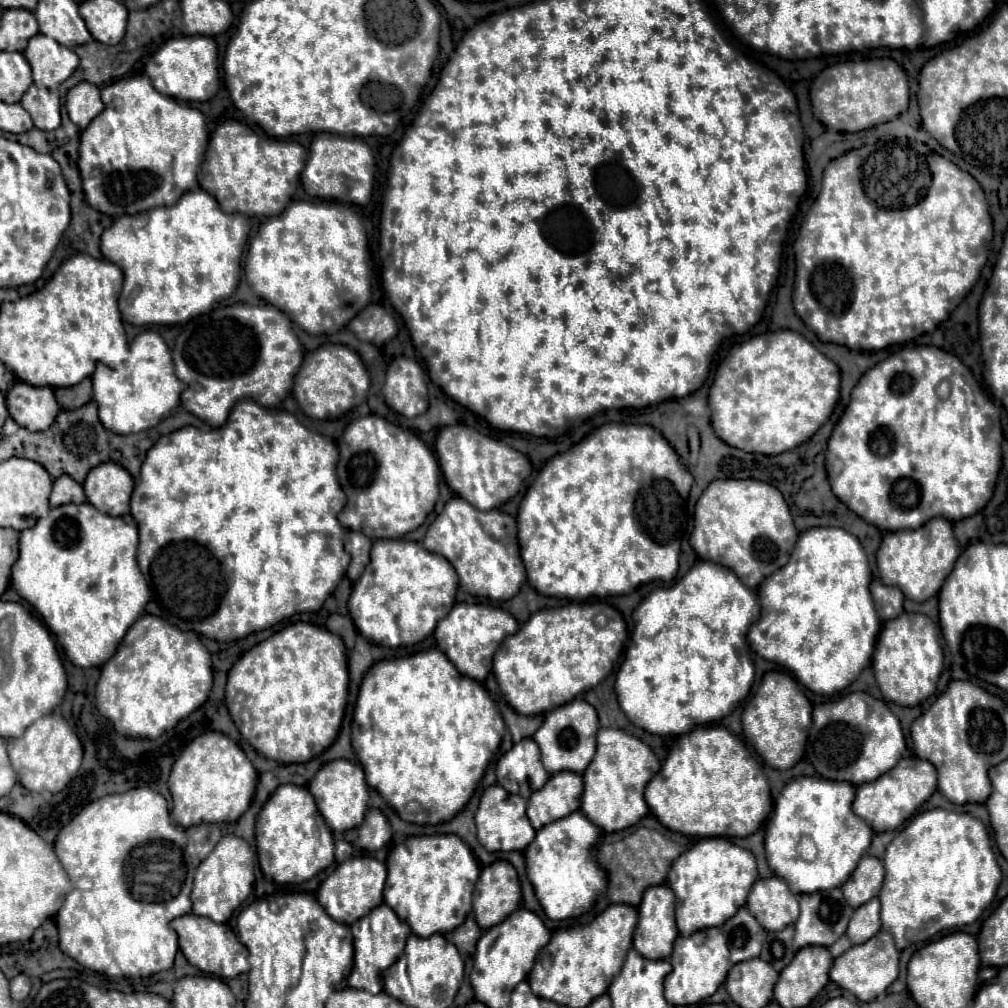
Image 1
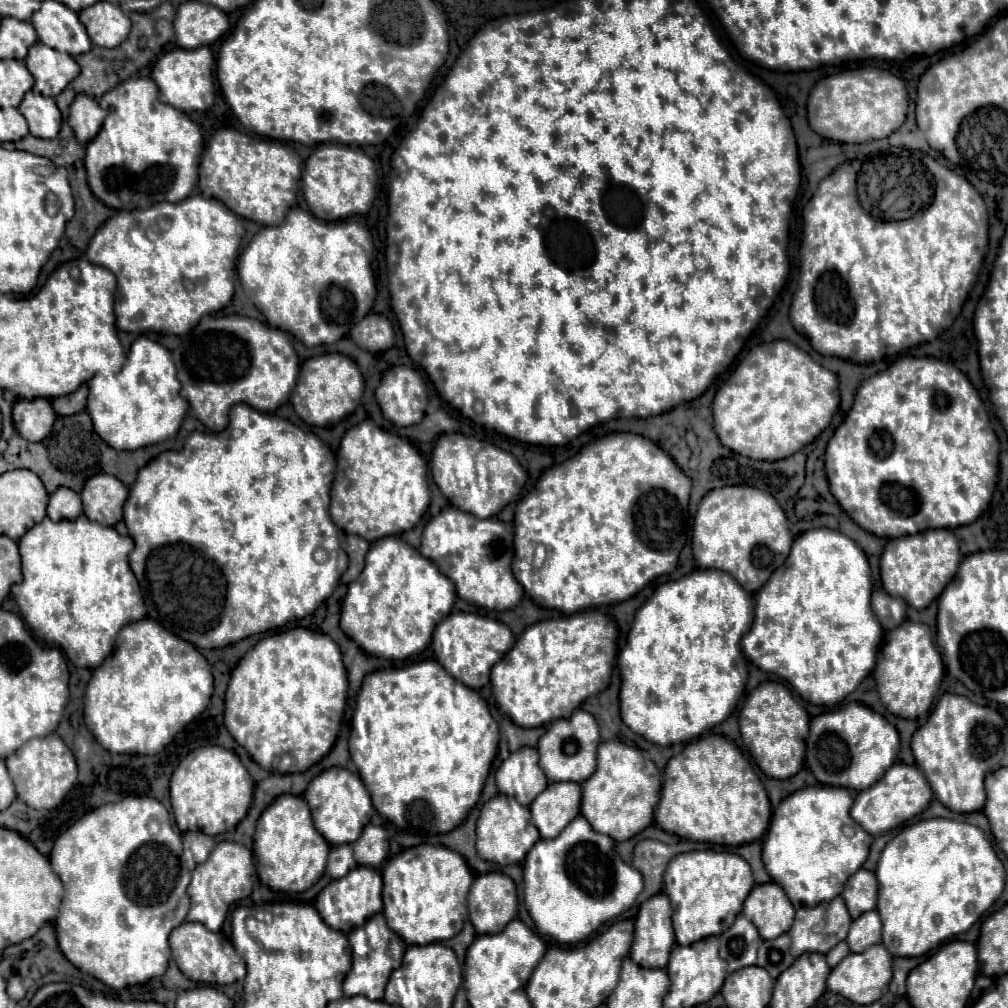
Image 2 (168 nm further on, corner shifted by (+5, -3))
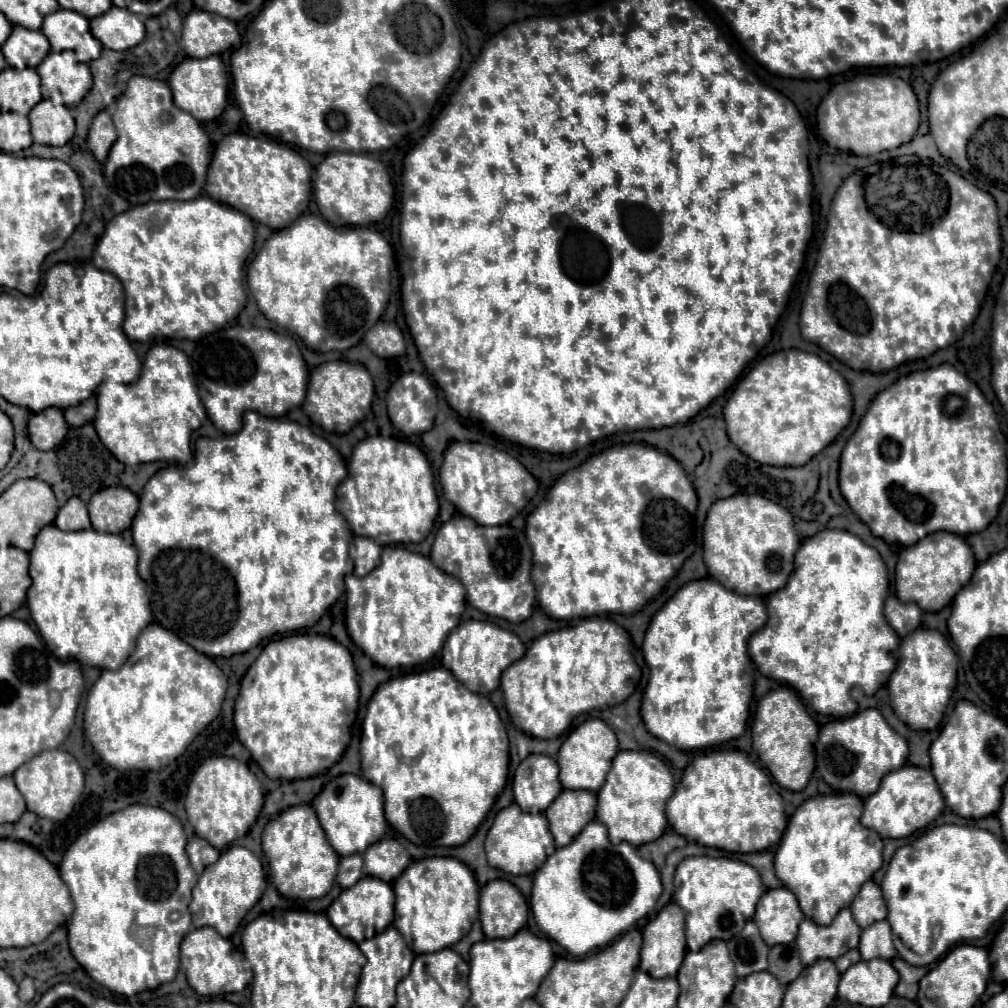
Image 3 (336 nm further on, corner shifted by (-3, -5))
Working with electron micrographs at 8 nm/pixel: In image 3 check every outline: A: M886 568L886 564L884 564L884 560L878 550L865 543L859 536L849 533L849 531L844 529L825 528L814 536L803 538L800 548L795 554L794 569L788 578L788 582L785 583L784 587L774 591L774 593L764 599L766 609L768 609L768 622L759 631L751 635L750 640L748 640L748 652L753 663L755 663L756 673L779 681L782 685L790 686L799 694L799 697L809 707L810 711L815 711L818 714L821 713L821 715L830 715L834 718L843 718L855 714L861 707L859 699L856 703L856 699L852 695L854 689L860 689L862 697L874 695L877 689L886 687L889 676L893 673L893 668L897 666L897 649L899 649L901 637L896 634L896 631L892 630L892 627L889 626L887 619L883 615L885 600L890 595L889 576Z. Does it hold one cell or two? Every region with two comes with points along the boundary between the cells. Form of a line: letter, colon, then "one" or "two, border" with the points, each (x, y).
A: one

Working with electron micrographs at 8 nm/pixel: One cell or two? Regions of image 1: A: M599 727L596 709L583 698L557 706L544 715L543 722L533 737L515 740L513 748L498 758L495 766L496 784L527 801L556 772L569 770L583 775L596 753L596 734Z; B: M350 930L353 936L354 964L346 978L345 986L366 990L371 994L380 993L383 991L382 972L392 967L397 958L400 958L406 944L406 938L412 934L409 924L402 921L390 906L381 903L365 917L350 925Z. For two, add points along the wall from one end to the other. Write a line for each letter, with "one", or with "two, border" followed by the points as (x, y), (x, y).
A: two, border (533, 737), (532, 740), (539, 751), (540, 762), (550, 774)
B: one

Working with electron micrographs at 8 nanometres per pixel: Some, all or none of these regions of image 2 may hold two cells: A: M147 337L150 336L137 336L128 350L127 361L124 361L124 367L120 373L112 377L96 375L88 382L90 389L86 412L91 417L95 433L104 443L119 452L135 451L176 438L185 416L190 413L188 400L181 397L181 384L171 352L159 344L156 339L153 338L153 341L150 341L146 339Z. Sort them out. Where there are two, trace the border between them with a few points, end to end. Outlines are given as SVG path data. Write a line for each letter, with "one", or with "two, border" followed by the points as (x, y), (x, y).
A: one

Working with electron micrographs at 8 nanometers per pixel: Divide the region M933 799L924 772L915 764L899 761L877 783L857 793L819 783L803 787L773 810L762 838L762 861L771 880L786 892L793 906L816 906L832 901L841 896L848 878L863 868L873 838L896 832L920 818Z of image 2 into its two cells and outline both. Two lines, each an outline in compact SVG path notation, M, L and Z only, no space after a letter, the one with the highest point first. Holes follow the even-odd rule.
M897 761L877 783L855 793L850 816L864 831L875 837L887 832L896 832L907 823L920 818L933 799L933 792L924 772L915 764L906 765Z
M816 783L795 791L773 810L762 838L762 861L793 906L816 906L841 896L848 878L863 868L873 836L850 816L853 790Z

